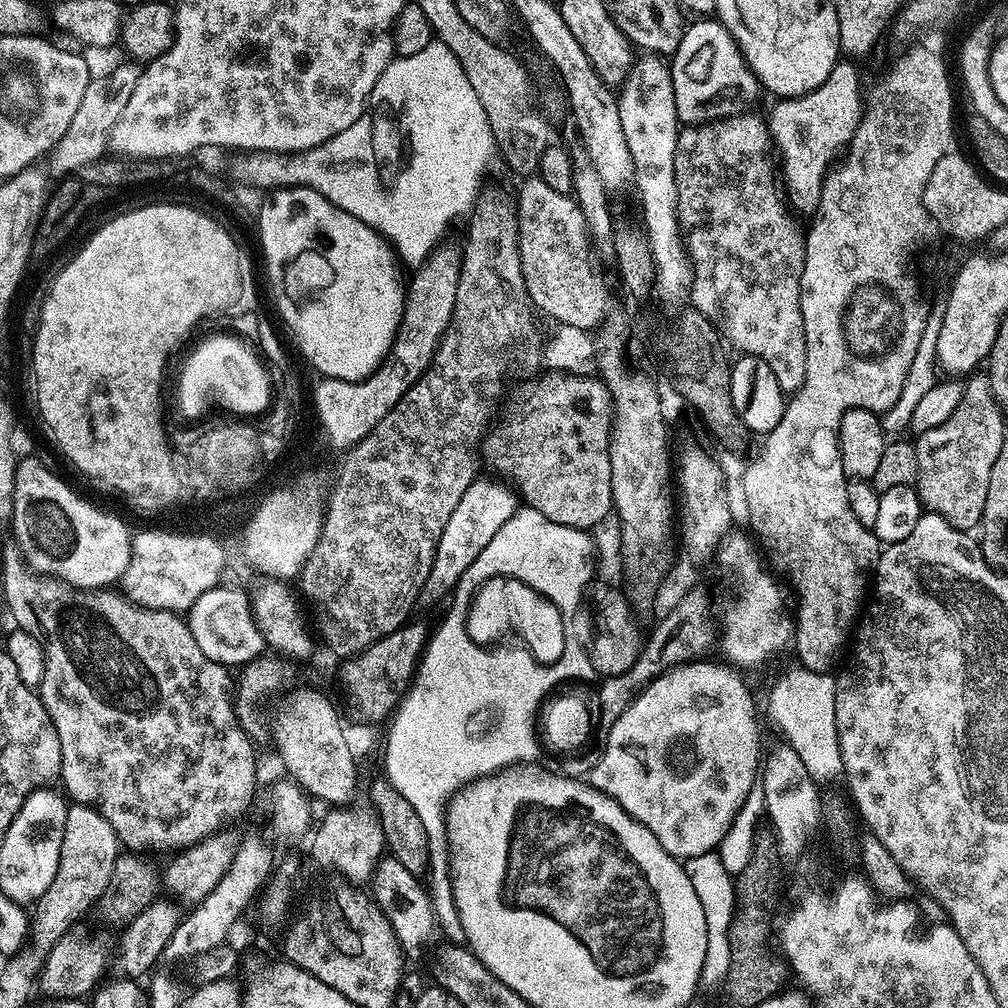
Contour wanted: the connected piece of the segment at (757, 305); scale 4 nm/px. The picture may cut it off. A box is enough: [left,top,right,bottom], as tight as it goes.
[676,115,806,394]

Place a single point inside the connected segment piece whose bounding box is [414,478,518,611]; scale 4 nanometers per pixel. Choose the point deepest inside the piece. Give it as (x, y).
(486, 506)

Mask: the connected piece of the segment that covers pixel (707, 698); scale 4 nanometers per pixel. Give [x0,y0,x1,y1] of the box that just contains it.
[590,658,762,862]

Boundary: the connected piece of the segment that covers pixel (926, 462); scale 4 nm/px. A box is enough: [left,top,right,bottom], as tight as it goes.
[914,374,1006,530]

